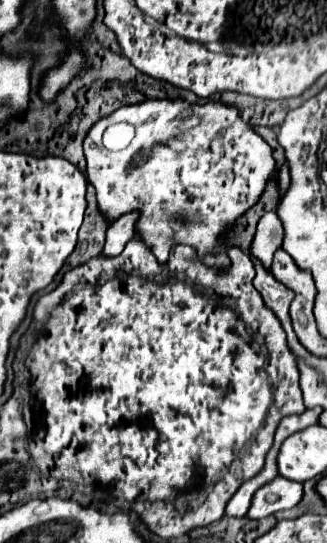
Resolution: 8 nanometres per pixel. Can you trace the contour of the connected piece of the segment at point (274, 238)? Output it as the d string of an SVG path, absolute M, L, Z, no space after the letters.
M270 211L266 213L260 223L258 223L258 231L256 231L256 237L250 245L250 255L256 257L264 269L270 271L270 265L272 265L272 255L276 253L276 249L282 247L282 239L284 239L284 231L282 231L282 221L280 217Z

